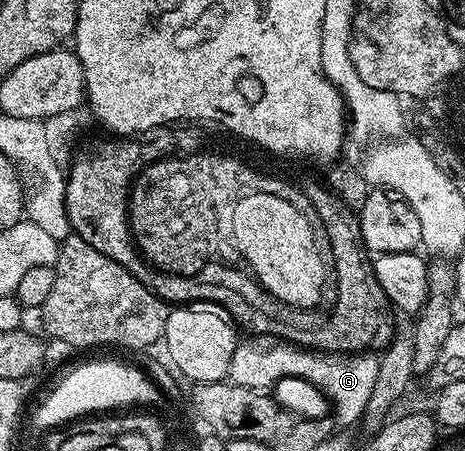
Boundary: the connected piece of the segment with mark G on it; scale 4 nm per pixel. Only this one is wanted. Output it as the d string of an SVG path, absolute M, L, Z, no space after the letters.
M250 335L248 338L245 339L242 339L240 343L238 343L237 349L235 349L231 354L231 366L229 367L228 379L232 381L232 383L238 384L238 386L245 388L251 388L256 390L269 390L272 389L274 385L277 384L283 378L306 379L307 382L312 384L312 386L317 387L318 390L321 391L322 394L324 394L326 398L329 400L331 405L332 415L335 417L336 423L338 425L343 426L343 424L353 424L356 422L356 420L358 423L358 421L360 421L362 417L364 417L365 411L367 410L367 402L371 402L371 390L375 390L375 374L379 374L379 359L376 355L373 356L373 354L342 354L340 352L319 352L319 351L310 350L308 347L305 346L298 346L295 344L284 343L278 340L274 336Z

